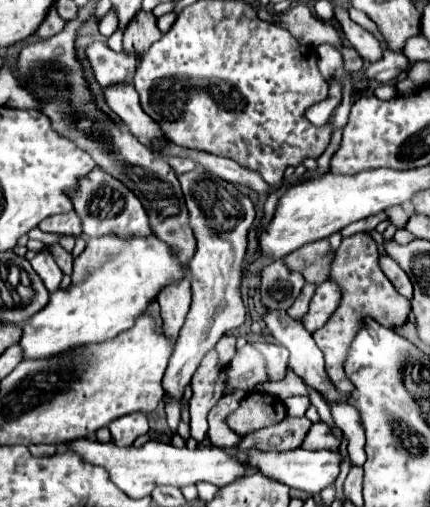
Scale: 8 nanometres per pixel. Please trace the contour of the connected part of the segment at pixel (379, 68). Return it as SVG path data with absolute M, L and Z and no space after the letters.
M385 51L383 59L365 67L365 77L379 83L389 83L397 79L399 73L407 73L411 69L411 61L403 53Z

